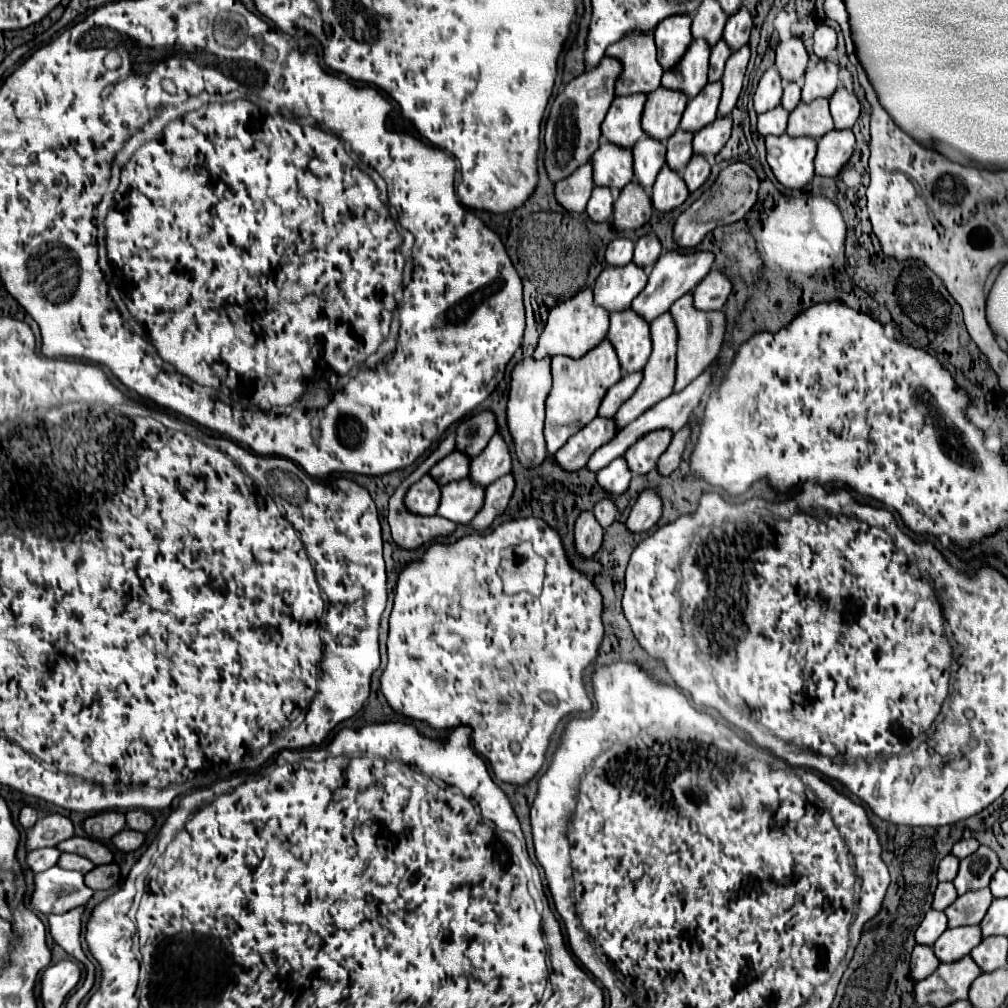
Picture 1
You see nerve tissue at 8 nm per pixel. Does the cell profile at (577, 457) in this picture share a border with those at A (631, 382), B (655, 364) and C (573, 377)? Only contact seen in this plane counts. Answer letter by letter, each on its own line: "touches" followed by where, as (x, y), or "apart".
A: touches (605, 416)
B: touches (616, 422)
C: touches (574, 433)

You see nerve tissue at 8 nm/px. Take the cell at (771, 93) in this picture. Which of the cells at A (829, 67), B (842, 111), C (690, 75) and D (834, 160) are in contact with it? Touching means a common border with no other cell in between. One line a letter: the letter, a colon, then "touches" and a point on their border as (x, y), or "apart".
A: apart
B: apart
C: apart
D: apart

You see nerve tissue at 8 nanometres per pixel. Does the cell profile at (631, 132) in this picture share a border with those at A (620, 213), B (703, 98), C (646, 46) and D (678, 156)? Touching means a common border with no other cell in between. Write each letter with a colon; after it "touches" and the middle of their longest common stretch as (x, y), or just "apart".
A: apart
B: apart
C: touches (632, 94)
D: apart

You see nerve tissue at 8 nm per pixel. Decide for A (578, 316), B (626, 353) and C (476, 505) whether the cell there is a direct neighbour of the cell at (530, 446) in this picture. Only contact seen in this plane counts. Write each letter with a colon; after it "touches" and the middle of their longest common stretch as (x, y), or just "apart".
A: touches (542, 357)
B: apart
C: apart

